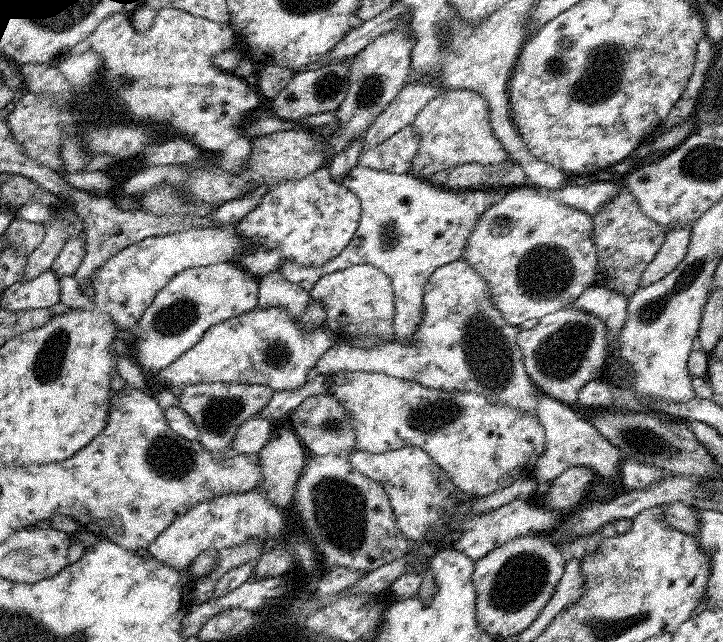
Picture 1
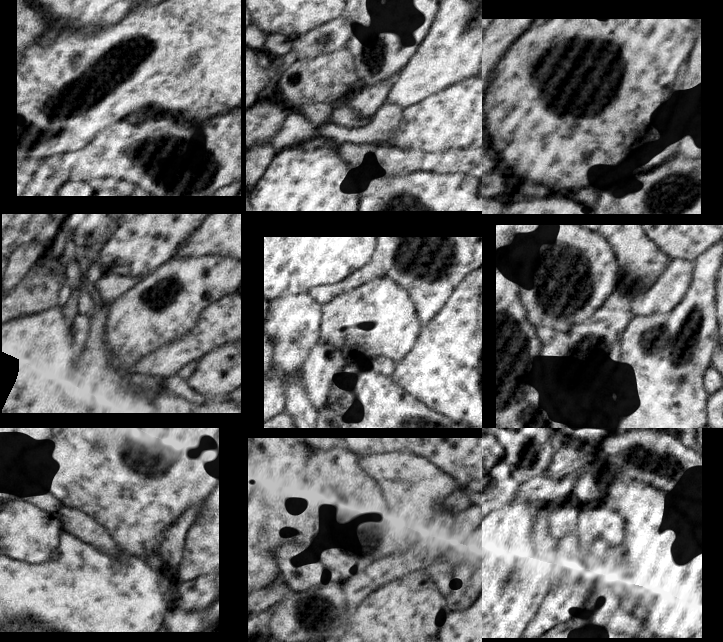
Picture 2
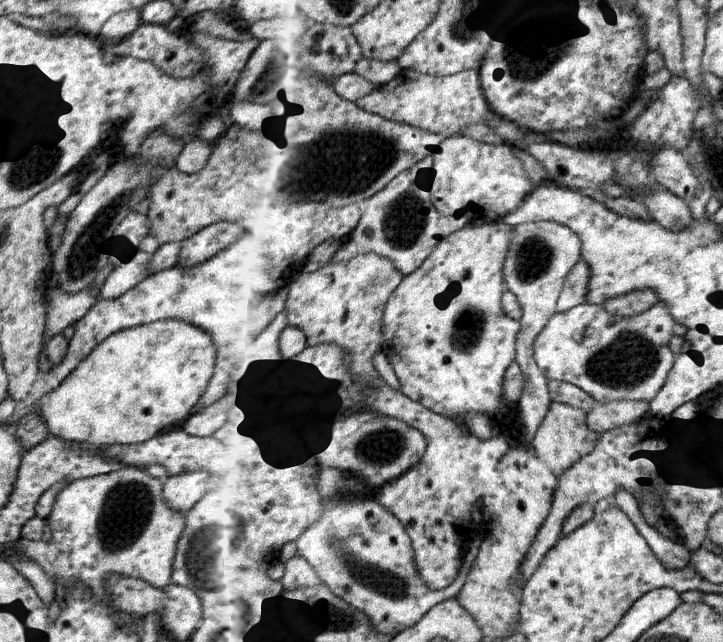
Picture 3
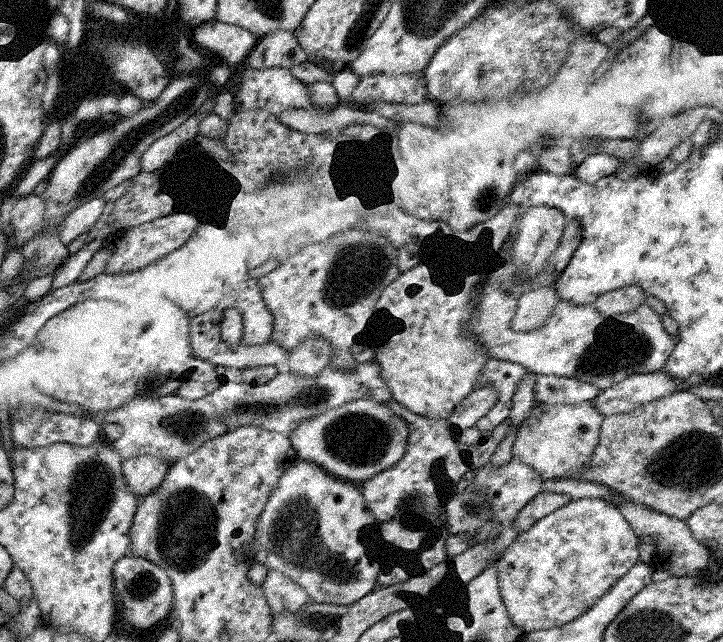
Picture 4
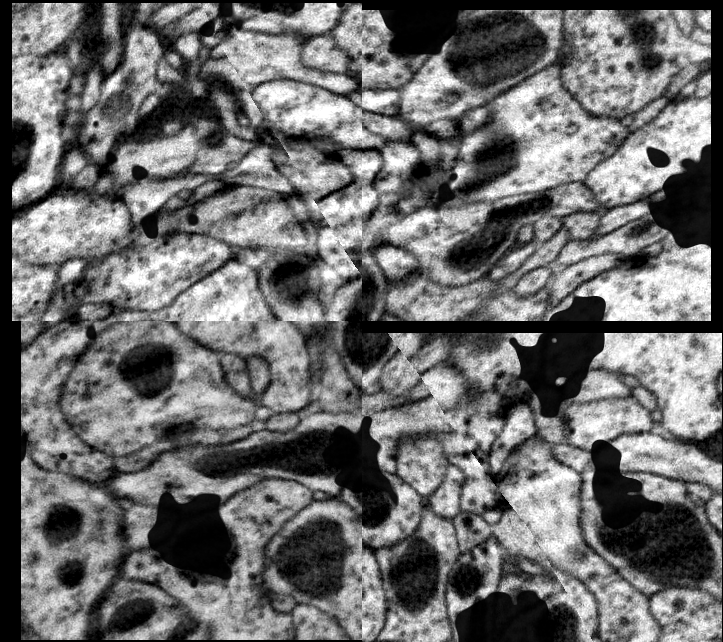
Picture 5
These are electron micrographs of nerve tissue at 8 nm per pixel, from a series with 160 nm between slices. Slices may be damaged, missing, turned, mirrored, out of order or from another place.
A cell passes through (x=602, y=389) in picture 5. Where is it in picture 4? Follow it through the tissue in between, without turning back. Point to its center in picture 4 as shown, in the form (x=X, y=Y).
(x=626, y=300)

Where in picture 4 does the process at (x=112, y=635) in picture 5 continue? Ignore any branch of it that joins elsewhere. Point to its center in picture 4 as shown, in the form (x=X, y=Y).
(x=144, y=589)

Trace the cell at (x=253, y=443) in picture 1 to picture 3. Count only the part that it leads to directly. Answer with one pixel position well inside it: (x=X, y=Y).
(x=183, y=491)

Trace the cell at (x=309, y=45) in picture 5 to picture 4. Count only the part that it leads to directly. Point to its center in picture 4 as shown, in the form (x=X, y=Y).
(x=285, y=50)

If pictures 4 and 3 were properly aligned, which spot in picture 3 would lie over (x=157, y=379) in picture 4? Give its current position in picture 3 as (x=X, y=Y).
(x=186, y=423)

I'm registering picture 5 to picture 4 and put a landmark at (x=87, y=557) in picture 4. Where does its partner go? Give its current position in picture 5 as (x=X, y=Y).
(x=94, y=582)

